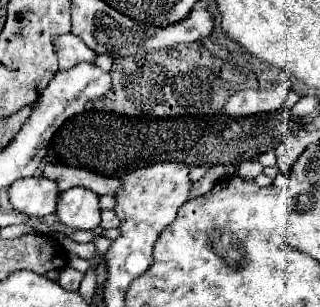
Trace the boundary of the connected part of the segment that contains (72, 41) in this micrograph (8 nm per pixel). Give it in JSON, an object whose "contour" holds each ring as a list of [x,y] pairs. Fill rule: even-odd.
{"contour":[[[72,32],[58,36],[54,40],[54,50],[60,62],[60,70],[68,70],[80,62],[88,62],[88,64],[96,62],[96,54]]]}

